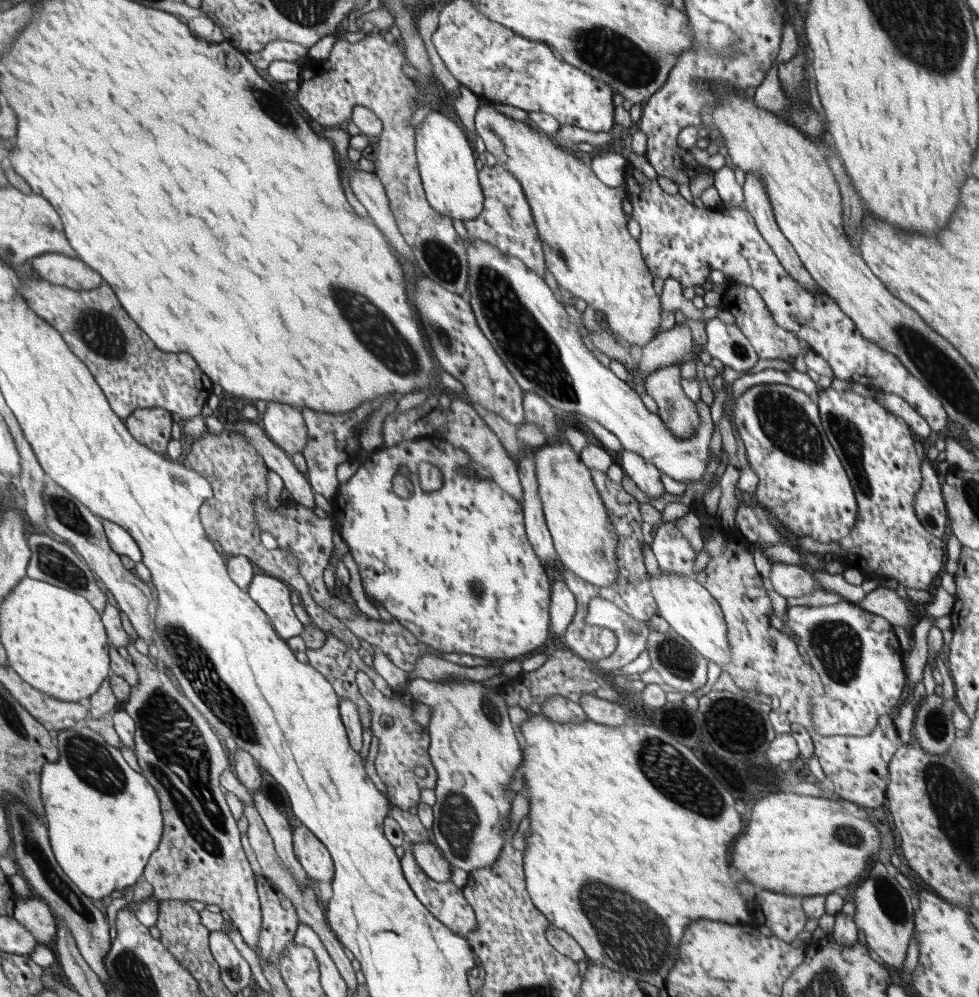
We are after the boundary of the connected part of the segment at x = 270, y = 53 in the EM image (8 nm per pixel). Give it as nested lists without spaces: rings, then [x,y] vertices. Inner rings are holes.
[[[273,40],[260,52],[249,52],[245,56],[256,68],[268,68],[275,60],[296,62],[299,58],[307,57],[308,48],[288,40]]]

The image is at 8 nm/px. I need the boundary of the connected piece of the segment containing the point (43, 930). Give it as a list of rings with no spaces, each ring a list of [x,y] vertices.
[[[34,893],[25,899],[17,899],[13,918],[26,927],[40,944],[47,944],[58,935],[58,921],[50,905]]]

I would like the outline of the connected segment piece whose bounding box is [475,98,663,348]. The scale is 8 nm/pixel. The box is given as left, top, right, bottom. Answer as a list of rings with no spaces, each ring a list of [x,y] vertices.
[[[478,100],[475,114],[475,135],[485,142],[498,162],[511,172],[523,185],[524,192],[535,215],[535,225],[543,239],[547,267],[556,278],[559,286],[575,294],[577,299],[586,301],[588,306],[604,319],[612,333],[618,335],[618,341],[629,346],[644,348],[654,341],[662,329],[662,304],[660,296],[652,285],[653,274],[646,266],[637,239],[630,235],[626,214],[622,209],[622,200],[627,198],[627,184],[622,183],[610,188],[593,173],[589,165],[582,163],[579,156],[560,147],[550,136],[536,131],[524,123],[514,121],[494,111],[489,102]]]

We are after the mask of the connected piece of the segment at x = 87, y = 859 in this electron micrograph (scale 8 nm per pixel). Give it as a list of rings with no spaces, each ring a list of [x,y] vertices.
[[[89,727],[83,728],[70,728],[60,731],[58,735],[58,744],[60,749],[60,758],[56,762],[46,763],[43,766],[43,772],[40,774],[40,793],[43,796],[43,804],[46,806],[45,824],[50,832],[51,849],[54,850],[53,854],[59,865],[63,868],[63,871],[67,873],[73,880],[73,883],[88,897],[94,898],[94,900],[100,900],[100,898],[108,898],[108,894],[112,894],[114,890],[126,889],[126,886],[134,885],[142,872],[147,868],[147,864],[150,862],[151,857],[156,853],[156,849],[159,848],[160,838],[162,838],[162,810],[160,810],[160,800],[156,796],[156,790],[151,786],[150,782],[140,776],[136,770],[132,770],[126,760],[122,758],[120,750],[116,750],[114,746],[106,744],[106,740],[102,738],[102,735],[90,730]]]

